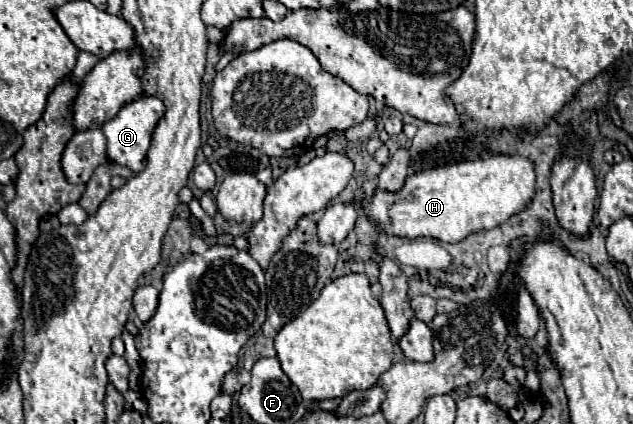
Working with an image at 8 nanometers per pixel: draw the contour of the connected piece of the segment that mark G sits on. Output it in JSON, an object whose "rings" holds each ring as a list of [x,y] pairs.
{"rings":[[[143,95],[143,97],[127,103],[127,105],[123,105],[121,111],[117,113],[117,117],[113,117],[111,121],[101,125],[101,131],[107,137],[107,157],[109,157],[109,161],[113,161],[117,165],[125,165],[135,173],[143,171],[153,129],[157,127],[163,113],[165,113],[165,105],[157,97]]]}

